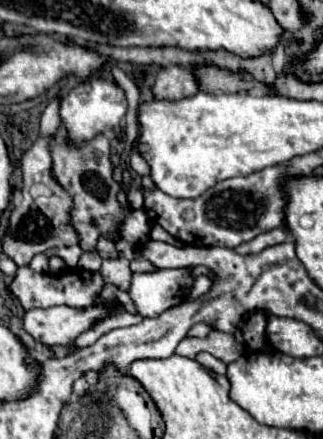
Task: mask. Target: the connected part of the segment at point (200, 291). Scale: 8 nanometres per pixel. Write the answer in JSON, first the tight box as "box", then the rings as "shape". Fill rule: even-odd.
{"box":[186,275,212,299],"shape":[[[200,275],[200,277],[196,277],[196,281],[194,281],[194,291],[192,291],[186,299],[196,299],[196,297],[204,295],[210,287],[212,287],[210,277],[208,277],[208,275]]]}

